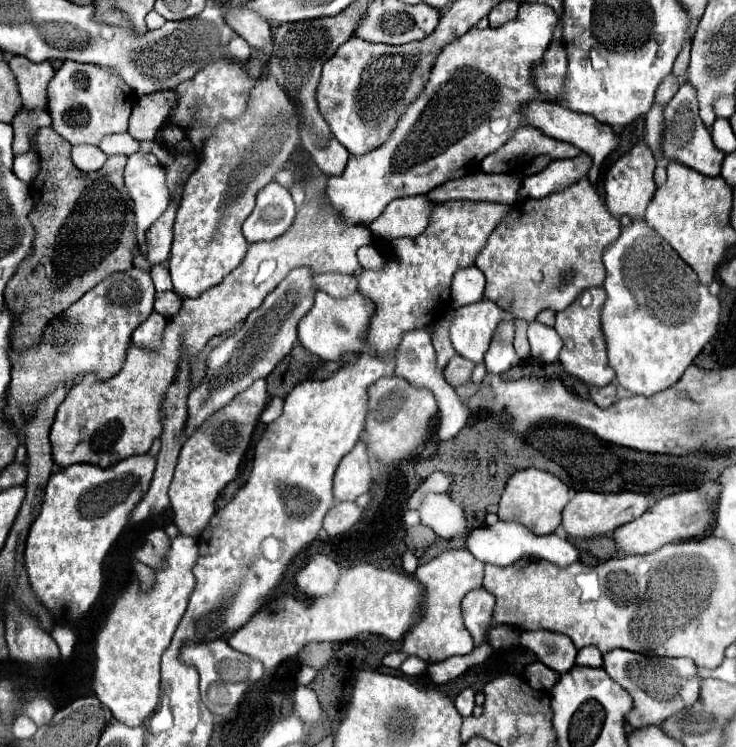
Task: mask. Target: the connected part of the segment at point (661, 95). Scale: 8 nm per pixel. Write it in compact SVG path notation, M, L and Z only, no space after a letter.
M674 73L666 75L666 77L664 77L664 81L660 83L658 91L656 91L656 103L666 105L666 103L674 97L674 93L678 91L678 87L680 87L680 79L678 79Z

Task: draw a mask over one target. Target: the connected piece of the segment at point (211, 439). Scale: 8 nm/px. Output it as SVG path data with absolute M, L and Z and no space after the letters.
M258 379L248 389L244 389L244 393L238 393L226 407L212 413L206 419L202 433L192 433L186 439L178 455L174 479L168 491L174 511L174 523L180 531L184 531L182 535L200 537L202 529L208 525L210 517L216 511L214 509L216 497L238 475L238 467L250 445L252 431L258 423L260 413L266 407L266 401L268 401L266 379Z

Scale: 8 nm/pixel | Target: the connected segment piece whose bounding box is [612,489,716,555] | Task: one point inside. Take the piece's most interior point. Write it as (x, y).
(686, 515)

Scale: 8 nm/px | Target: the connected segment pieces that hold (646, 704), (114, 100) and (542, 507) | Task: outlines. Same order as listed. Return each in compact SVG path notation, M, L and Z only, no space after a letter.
M614 649L604 655L604 669L616 683L620 683L632 695L634 711L628 713L628 723L634 729L662 725L668 717L692 707L700 695L702 679L698 677L698 667L692 659L686 657L648 657L626 649Z
M64 61L48 87L52 129L72 145L98 145L106 135L124 133L128 129L134 101L134 91L120 79L120 75L100 65L84 65L76 61Z
M522 469L516 471L506 483L506 489L500 499L498 517L500 521L516 521L528 527L534 535L550 535L560 525L560 517L568 501L568 487L556 475L540 469Z

